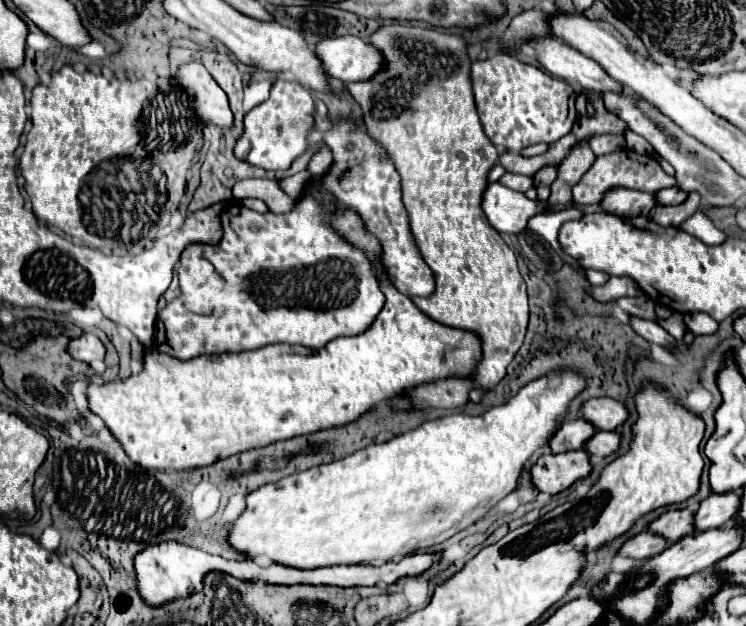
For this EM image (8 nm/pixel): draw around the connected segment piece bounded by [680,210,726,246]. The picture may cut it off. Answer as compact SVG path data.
M702 210L694 212L688 220L684 220L680 224L680 228L684 228L684 232L688 232L690 236L696 236L698 240L702 240L708 246L722 244L724 242L724 236L726 236L722 230L718 230L714 226L714 222Z

